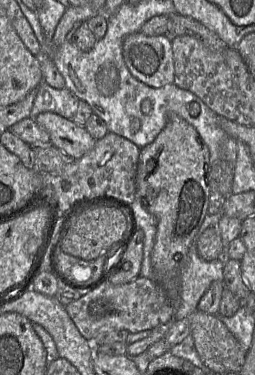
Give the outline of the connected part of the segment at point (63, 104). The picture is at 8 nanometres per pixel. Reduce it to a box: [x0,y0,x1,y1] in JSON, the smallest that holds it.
[30,81,79,120]

